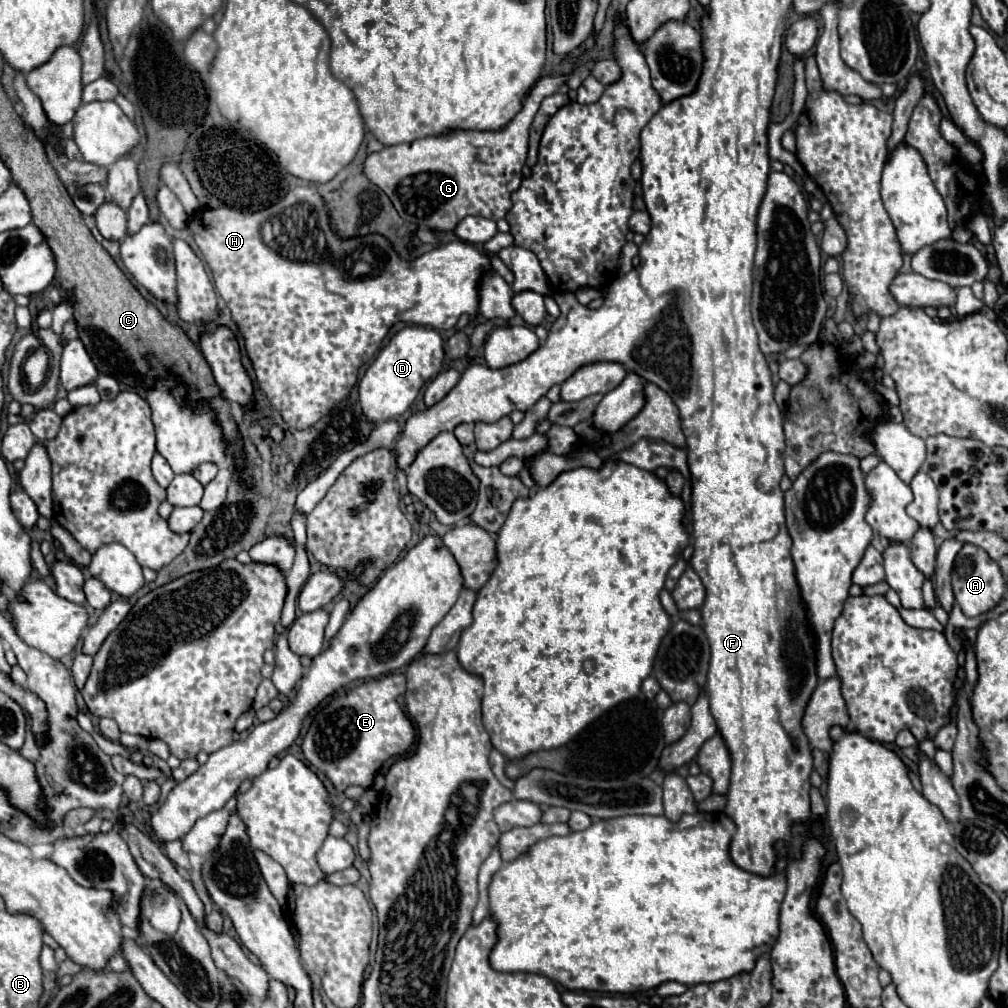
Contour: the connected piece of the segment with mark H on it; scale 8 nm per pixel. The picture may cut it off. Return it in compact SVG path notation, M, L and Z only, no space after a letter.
M294 187L282 197L282 201L278 201L276 205L272 205L268 209L256 211L256 213L244 213L244 211L228 209L228 207L206 207L206 209L196 211L194 215L196 217L188 221L188 231L192 231L194 243L198 245L198 249L206 257L208 267L212 269L212 277L214 277L214 283L216 283L216 289L218 289L220 297L226 301L234 321L238 323L240 331L246 337L246 351L248 351L248 355L250 355L250 359L254 363L258 383L260 383L262 391L268 395L268 399L272 401L272 405L282 413L284 421L294 429L312 427L338 401L348 397L352 385L358 379L360 365L374 357L374 353L380 349L382 339L386 337L388 329L396 321L426 325L426 327L434 327L434 329L450 329L450 327L456 325L456 321L462 315L468 315L470 321L474 321L476 315L478 315L478 307L480 307L482 275L484 275L484 271L492 271L490 257L486 253L482 253L480 249L476 249L472 243L466 243L466 241L460 241L460 239L452 241L452 243L446 243L442 247L436 247L436 249L432 249L432 251L428 251L428 253L424 253L424 255L420 255L416 259L410 259L410 261L402 261L396 255L396 251L392 249L392 245L388 243L388 239L380 237L380 235L366 235L366 237L340 241L328 227L328 213L324 209L324 201L322 201L320 193L314 187Z

